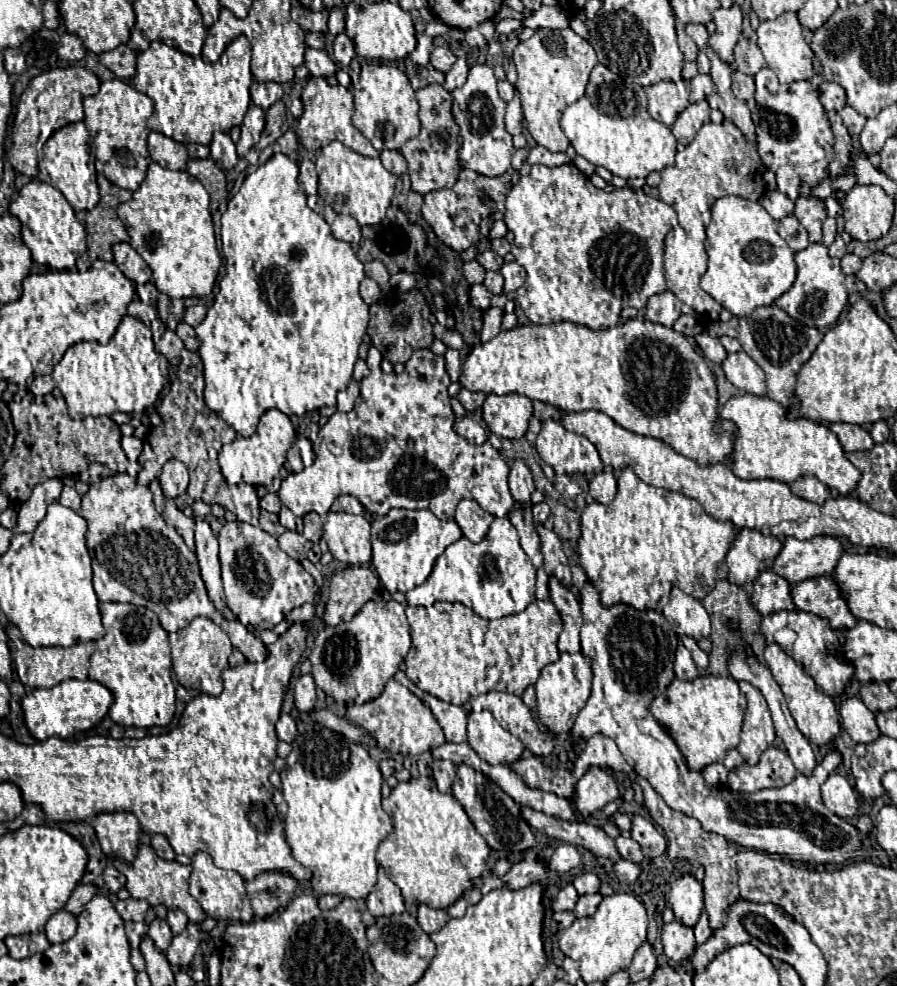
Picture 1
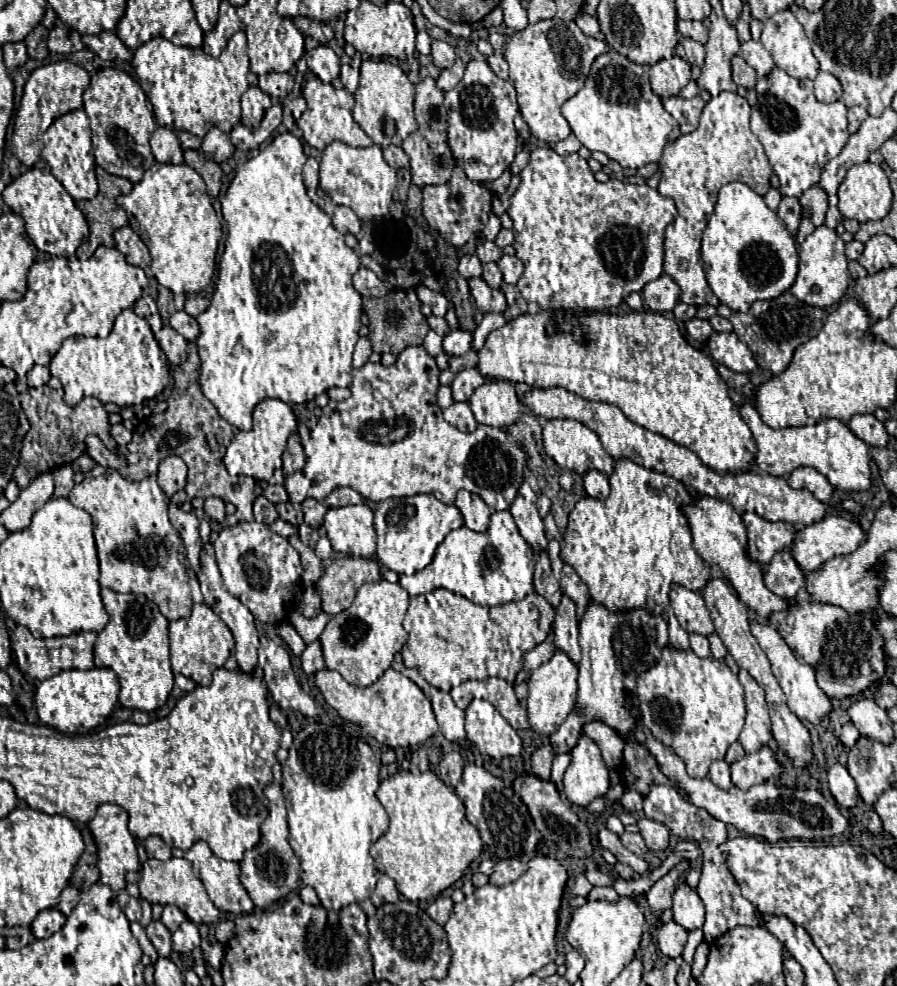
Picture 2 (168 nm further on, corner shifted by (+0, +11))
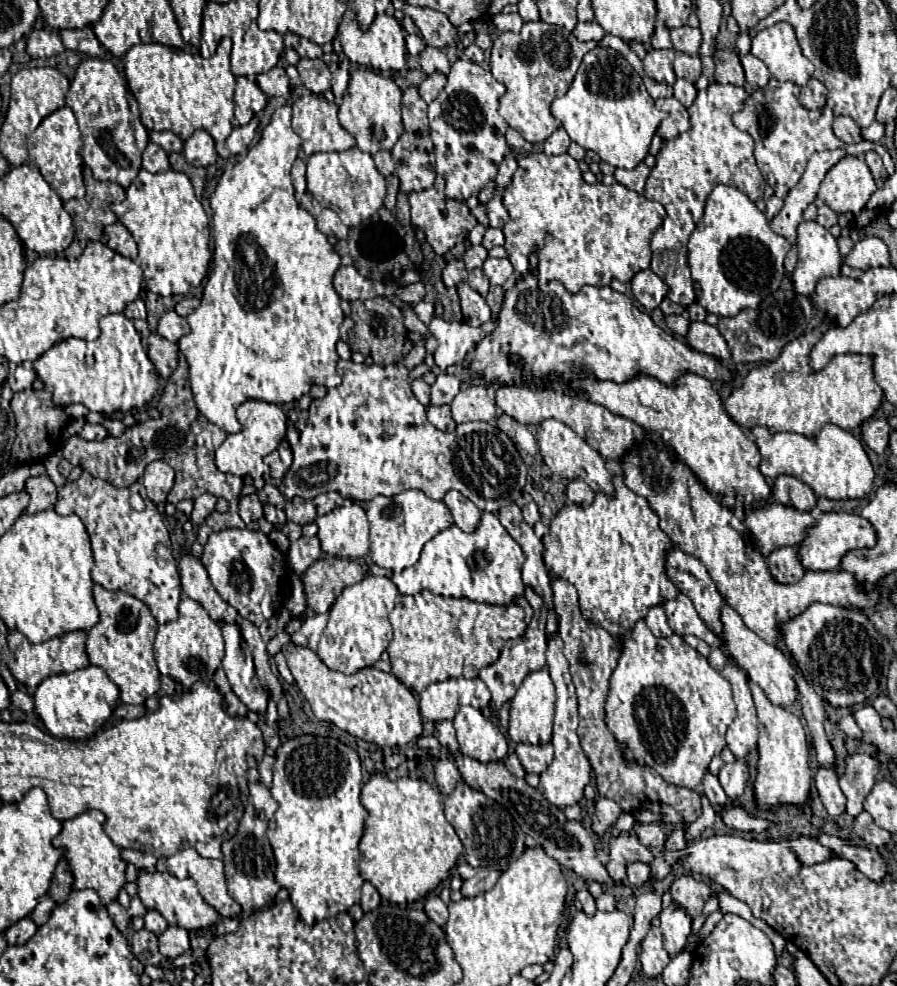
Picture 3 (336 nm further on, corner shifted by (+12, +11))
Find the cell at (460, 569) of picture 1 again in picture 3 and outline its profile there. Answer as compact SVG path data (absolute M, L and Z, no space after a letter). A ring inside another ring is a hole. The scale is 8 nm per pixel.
M482 512L478 528L470 534L462 532L458 526L438 532L430 542L424 544L420 560L400 574L394 574L392 582L398 586L400 594L418 594L420 590L430 590L432 594L440 596L506 606L524 596L526 586L520 578L522 564L524 554L520 544L512 540L496 514Z

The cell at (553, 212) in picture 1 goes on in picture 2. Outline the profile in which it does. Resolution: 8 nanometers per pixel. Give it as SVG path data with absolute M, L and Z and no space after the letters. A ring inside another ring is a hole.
M532 148L530 162L520 172L520 186L510 196L508 216L514 222L516 256L524 262L524 274L518 280L518 290L528 302L536 302L542 310L598 310L612 312L632 292L660 278L664 228L674 220L676 206L672 198L662 196L648 184L628 184L616 178L598 182L586 160L578 154L560 156L552 148Z

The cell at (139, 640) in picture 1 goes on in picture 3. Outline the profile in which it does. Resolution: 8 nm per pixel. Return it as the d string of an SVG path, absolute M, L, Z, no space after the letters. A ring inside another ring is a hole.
M100 584L94 586L94 602L100 610L100 622L88 632L86 652L90 664L100 666L108 678L120 688L120 698L126 704L144 704L144 700L160 690L160 672L156 668L152 644L158 622L148 606L126 592L110 592Z

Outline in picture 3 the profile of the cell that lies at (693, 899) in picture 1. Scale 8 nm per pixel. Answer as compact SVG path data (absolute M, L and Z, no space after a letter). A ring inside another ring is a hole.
M670 904L668 908L664 908L660 912L660 922L662 922L660 930L662 930L662 938L664 938L664 948L670 956L676 956L678 952L684 950L684 946L688 942L692 918L676 904Z

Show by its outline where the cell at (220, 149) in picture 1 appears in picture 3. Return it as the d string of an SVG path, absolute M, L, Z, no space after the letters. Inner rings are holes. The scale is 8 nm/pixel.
M196 130L186 142L182 150L184 158L192 166L210 166L218 160L218 154L214 150L214 140L206 130Z

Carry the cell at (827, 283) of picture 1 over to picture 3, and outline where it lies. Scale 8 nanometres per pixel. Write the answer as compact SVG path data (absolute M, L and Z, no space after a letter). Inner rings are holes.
M802 222L798 226L798 266L790 276L792 290L810 296L824 276L840 276L842 256L836 238L818 222Z

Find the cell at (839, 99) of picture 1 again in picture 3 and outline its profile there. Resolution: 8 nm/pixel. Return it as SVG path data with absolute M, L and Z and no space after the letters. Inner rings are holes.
M810 78L810 82L800 92L800 104L808 110L822 108L826 104L826 92L828 90L822 82L818 82L816 78Z

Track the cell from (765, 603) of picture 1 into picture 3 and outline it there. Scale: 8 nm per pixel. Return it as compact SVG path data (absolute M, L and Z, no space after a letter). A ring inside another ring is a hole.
M784 546L774 550L768 556L768 568L774 576L774 580L782 582L782 584L794 584L804 576L804 568L800 564L800 556L798 550L792 546Z

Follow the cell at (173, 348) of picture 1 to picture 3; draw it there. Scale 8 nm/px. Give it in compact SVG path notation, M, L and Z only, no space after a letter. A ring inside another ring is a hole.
M150 334L146 343L146 354L150 362L156 366L158 374L166 380L178 366L178 346L164 340L158 334Z

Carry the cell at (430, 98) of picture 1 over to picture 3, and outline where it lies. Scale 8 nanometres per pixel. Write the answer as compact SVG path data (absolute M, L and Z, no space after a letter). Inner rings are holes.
M410 86L404 96L402 96L402 122L404 122L404 134L392 148L392 160L396 164L396 174L400 178L400 192L410 194L410 192L420 192L428 190L434 184L436 170L434 170L434 144L430 136L426 134L428 130L428 118L426 118L426 102L420 98L418 88Z

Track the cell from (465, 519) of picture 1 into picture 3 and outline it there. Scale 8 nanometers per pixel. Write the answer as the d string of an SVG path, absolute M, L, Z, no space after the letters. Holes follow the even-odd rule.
M450 490L444 496L444 504L450 508L454 522L462 532L474 532L476 530L482 512L466 496L462 496L458 490Z

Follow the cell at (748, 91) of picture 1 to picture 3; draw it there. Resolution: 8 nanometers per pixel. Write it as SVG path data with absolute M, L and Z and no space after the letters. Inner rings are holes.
M718 48L714 52L714 78L720 84L734 84L734 86L744 86L744 70L740 64L740 58L734 50L730 48Z

